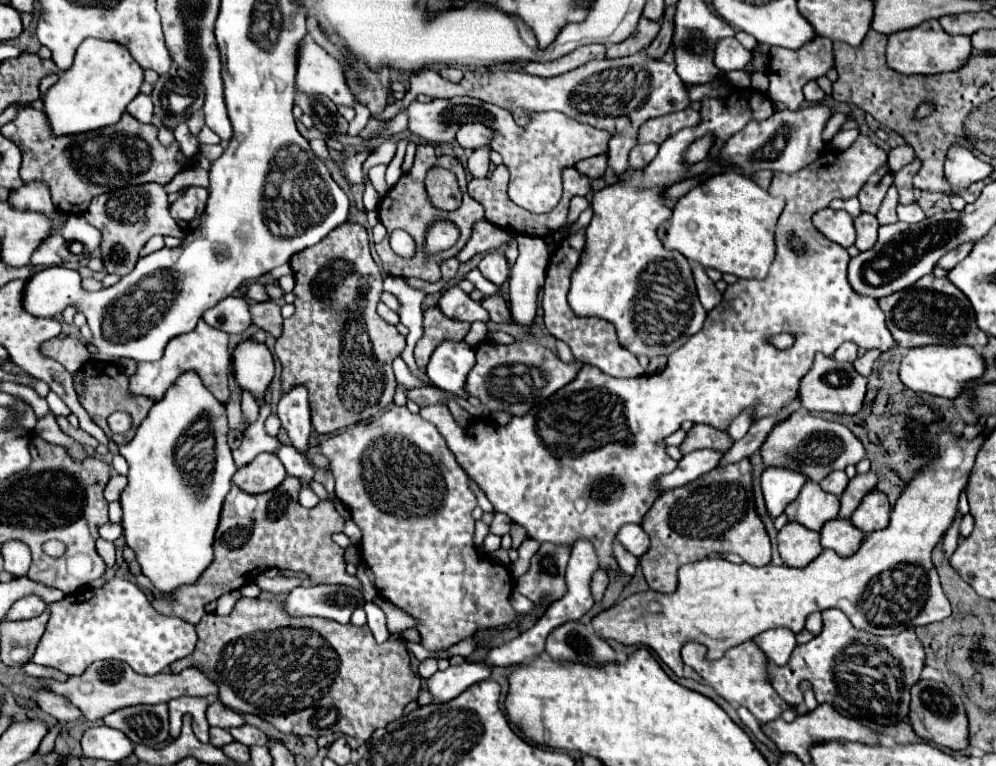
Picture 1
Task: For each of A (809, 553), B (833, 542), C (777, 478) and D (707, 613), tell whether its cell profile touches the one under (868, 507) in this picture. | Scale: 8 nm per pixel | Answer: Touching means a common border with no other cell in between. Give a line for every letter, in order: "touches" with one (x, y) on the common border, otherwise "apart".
A: apart
B: touches (856, 526)
C: apart
D: touches (882, 528)

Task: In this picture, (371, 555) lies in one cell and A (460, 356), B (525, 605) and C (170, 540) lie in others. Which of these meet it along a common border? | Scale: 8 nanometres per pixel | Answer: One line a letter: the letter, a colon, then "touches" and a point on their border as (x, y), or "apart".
A: apart
B: touches (511, 605)
C: apart

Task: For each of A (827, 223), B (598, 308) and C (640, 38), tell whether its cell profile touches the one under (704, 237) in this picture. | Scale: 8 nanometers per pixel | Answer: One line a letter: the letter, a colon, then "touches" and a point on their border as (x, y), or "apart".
A: apart
B: touches (675, 250)
C: apart

